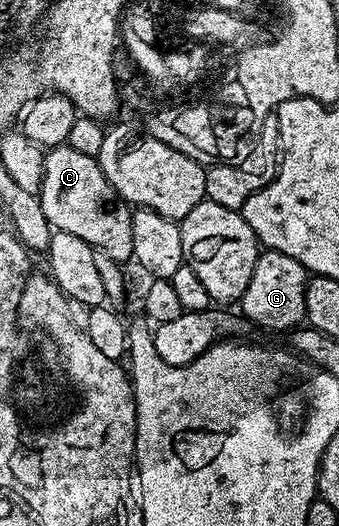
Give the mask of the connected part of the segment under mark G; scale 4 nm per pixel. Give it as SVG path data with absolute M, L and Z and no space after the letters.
M261 250L254 273L250 273L250 285L246 285L246 293L238 300L239 310L249 324L255 326L257 323L260 327L273 327L276 331L285 332L299 328L306 319L309 278L310 272L294 261L294 257L286 257L286 253L277 251Z

